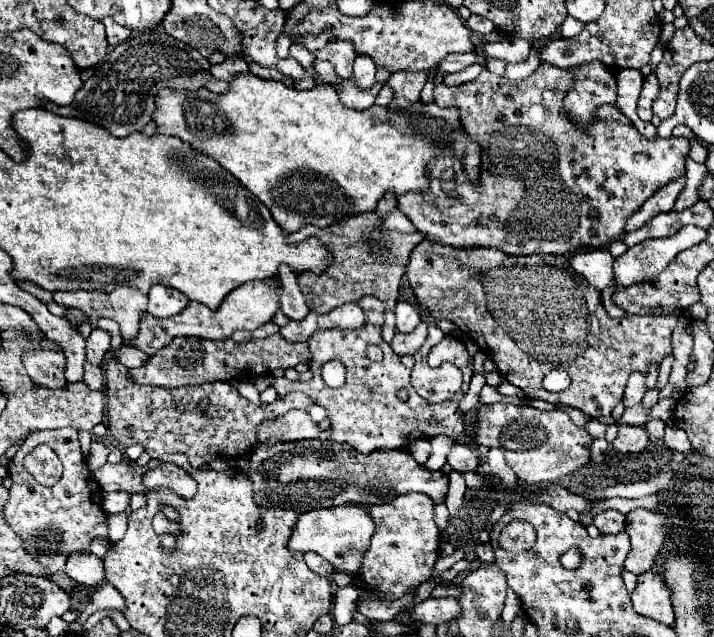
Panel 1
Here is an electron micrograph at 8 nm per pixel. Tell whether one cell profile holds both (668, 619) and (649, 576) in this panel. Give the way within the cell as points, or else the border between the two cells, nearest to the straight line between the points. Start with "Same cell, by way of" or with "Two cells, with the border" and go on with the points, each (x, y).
Same cell, by way of (653, 608)

